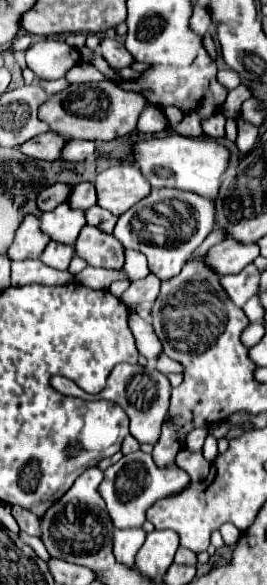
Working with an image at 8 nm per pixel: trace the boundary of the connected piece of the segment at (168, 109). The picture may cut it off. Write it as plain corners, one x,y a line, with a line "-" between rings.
204,45
200,47
200,51
198,51
194,63
188,65
188,67
180,67
180,69
162,67
162,65
152,65
152,67
148,67
146,71
142,71
140,77
136,77
136,79
114,81
114,79
108,79
106,75
102,75
94,65
78,63
78,65
74,65
72,69
66,71
66,79
68,79
70,83
84,83
84,81
100,81
100,79
104,79
104,81
118,83
124,91
140,93
150,105
158,107
158,109
164,113
164,117
166,117
166,121
168,121
168,129
170,129
172,133
178,133
178,135
182,135
182,137
190,137
190,139
200,139
200,137
204,135
204,133
202,133
202,121
208,119
208,117
212,117
214,113
218,113
218,111
222,109
222,105
226,103
226,95
228,95
228,89
222,87
222,83
218,83
218,79
216,79
216,63
214,63
214,59
210,57
210,53
206,51

